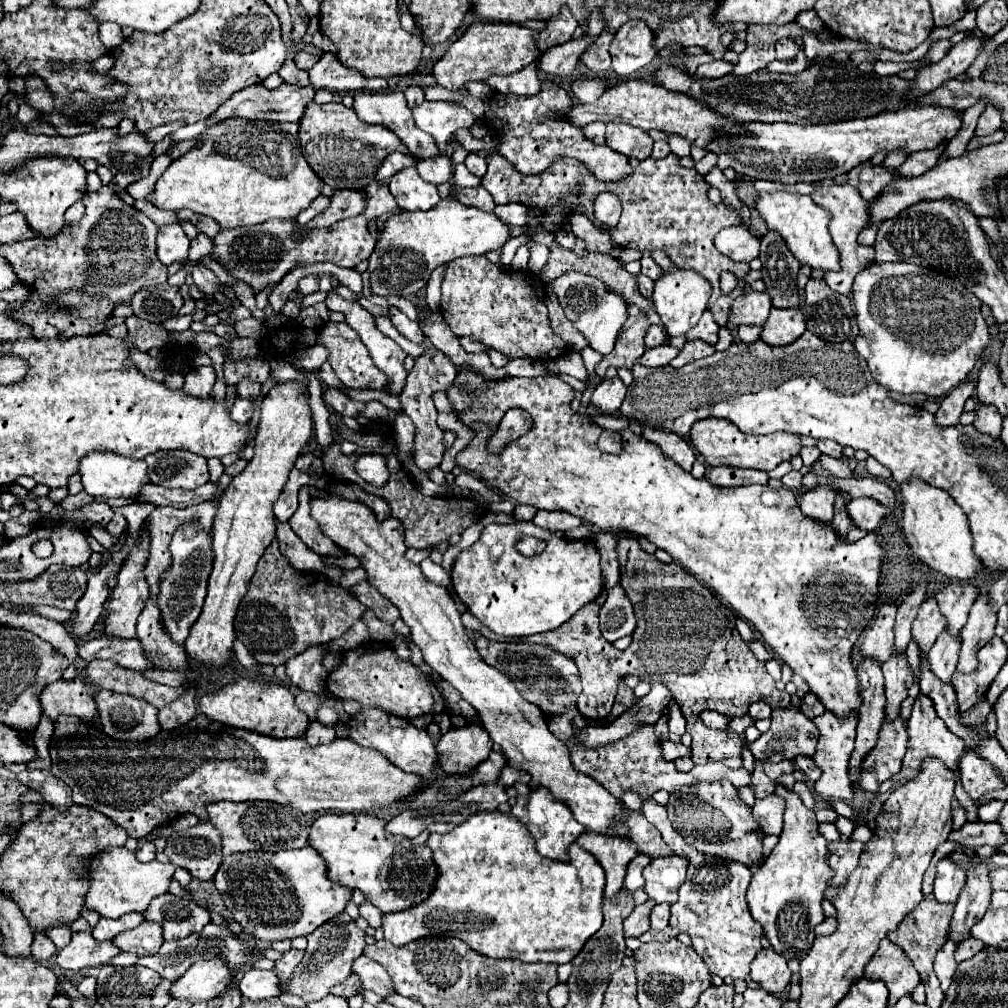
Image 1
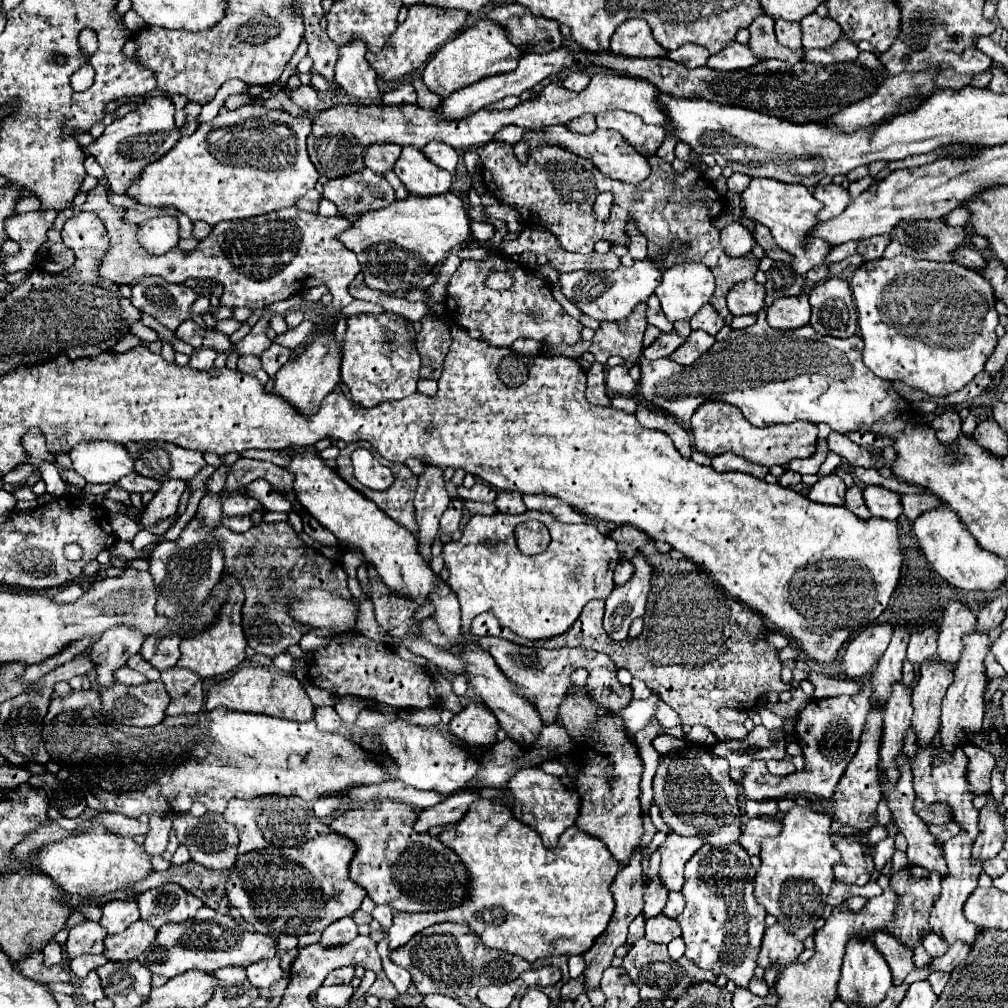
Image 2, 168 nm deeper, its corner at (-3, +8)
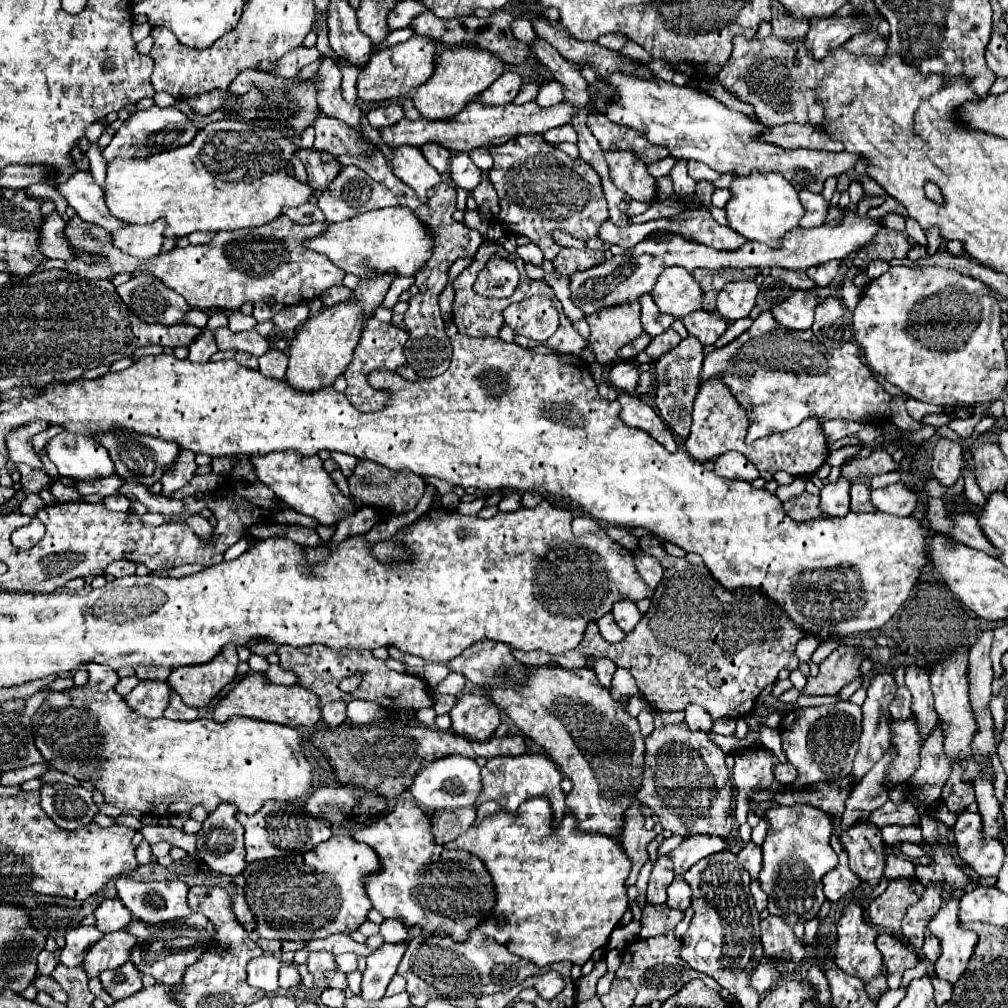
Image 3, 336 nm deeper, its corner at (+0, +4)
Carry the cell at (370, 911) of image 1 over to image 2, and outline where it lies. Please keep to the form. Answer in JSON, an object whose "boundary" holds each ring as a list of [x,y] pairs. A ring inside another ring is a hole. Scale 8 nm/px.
{"boundary":[[[378,905],[374,911],[372,911],[372,917],[382,925],[382,927],[390,927],[392,925],[392,917],[396,915],[396,911],[388,905]]]}

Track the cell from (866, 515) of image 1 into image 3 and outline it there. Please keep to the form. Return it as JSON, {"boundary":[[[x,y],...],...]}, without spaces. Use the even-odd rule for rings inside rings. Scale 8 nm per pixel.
{"boundary":[[[895,483],[895,485],[883,487],[883,489],[873,489],[871,491],[871,503],[877,511],[905,517],[905,515],[913,513],[917,497],[903,483]]]}

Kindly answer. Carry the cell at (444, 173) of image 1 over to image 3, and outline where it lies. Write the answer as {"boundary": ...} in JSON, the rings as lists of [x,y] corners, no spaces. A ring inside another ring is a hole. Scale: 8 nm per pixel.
{"boundary":[[[429,143],[429,145],[423,145],[421,151],[423,151],[425,159],[429,161],[429,165],[433,165],[439,173],[445,173],[445,171],[447,171],[447,167],[449,167],[449,159],[451,159],[451,153],[449,153],[445,147]]]}

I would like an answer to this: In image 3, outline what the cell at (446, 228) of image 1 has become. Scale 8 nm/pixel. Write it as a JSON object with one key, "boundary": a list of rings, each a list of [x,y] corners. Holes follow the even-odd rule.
{"boundary":[[[397,205],[375,209],[341,223],[331,223],[325,235],[309,239],[307,245],[317,253],[327,255],[333,263],[345,269],[345,273],[353,273],[361,279],[373,279],[375,275],[391,269],[399,277],[415,277],[433,255],[435,237],[411,209]]]}

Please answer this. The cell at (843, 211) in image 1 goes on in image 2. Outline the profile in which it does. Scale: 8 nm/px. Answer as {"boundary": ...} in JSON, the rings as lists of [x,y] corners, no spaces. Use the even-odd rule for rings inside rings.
{"boundary":[[[828,183],[828,185],[816,185],[814,193],[812,193],[820,203],[824,203],[824,207],[820,209],[820,213],[816,215],[818,221],[828,221],[836,215],[840,215],[848,203],[850,203],[850,195],[844,187]]]}

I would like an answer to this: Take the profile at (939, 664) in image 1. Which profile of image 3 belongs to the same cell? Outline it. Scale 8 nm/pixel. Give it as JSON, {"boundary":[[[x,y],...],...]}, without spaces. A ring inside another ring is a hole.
{"boundary":[[[915,715],[893,721],[891,743],[893,741],[897,741],[897,761],[893,763],[893,769],[889,769],[889,777],[887,777],[891,787],[907,781],[919,765],[919,749],[923,745],[923,739],[921,739]]]}

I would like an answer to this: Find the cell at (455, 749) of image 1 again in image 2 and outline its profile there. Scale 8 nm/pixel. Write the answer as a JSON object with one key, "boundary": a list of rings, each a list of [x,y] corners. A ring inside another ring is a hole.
{"boundary":[[[468,701],[460,713],[450,721],[450,731],[468,745],[492,745],[498,733],[498,721],[484,703]]]}

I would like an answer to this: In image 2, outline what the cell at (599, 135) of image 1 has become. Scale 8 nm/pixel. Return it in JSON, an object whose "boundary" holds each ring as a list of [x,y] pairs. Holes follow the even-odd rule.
{"boundary":[[[584,115],[584,117],[576,117],[576,121],[570,121],[566,127],[572,129],[574,133],[592,133],[596,131],[596,121],[592,115]]]}

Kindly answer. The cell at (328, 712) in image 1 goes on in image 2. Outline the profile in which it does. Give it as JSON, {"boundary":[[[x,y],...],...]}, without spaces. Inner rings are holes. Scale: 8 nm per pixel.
{"boundary":[[[340,697],[334,707],[336,707],[338,715],[342,717],[342,721],[346,721],[346,723],[356,723],[360,711],[362,711],[362,709],[368,709],[368,707],[374,707],[374,703],[372,703],[372,701],[358,699],[358,697]]]}

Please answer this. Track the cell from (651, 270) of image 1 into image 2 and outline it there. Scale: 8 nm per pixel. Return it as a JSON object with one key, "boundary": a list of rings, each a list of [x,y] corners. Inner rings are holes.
{"boundary":[[[630,223],[628,229],[628,251],[634,259],[644,259],[646,257],[646,237],[642,233],[638,233],[638,229]]]}

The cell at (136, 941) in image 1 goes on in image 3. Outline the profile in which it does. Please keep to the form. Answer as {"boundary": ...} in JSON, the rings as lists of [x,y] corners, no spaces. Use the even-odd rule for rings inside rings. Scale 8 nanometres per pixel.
{"boundary":[[[127,931],[103,935],[103,939],[89,949],[83,961],[87,975],[97,977],[105,969],[121,967],[131,959],[131,951],[135,949],[135,945],[137,945],[137,937]]]}

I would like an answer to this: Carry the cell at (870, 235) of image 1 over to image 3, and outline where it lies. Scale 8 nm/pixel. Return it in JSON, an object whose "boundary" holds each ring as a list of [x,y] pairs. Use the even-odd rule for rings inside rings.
{"boundary":[[[837,259],[837,261],[827,261],[825,265],[809,267],[809,269],[807,269],[807,275],[815,281],[817,287],[827,287],[827,285],[833,281],[833,277],[837,275],[839,267],[841,267],[841,261],[839,261],[839,259]]]}

